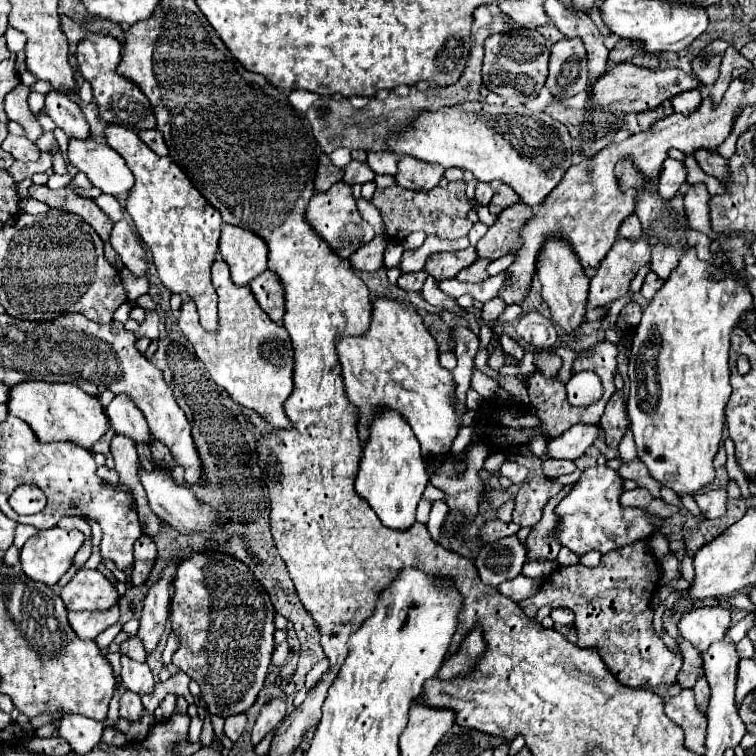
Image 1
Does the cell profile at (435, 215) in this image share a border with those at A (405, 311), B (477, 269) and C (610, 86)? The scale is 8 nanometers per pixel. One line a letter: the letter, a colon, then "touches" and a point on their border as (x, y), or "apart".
A: apart
B: apart
C: apart

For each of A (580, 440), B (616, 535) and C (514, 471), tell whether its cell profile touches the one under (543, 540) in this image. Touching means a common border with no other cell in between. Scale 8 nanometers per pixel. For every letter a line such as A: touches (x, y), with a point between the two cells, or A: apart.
A: apart
B: touches (558, 517)
C: apart

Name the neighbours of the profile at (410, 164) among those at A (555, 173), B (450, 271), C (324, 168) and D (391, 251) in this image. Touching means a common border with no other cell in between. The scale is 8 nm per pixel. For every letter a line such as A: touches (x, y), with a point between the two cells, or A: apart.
A: touches (423, 161)
B: apart
C: apart
D: apart

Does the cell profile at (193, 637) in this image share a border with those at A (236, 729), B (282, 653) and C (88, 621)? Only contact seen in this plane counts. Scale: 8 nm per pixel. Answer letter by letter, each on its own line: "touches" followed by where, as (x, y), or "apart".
A: touches (236, 713)
B: touches (271, 655)
C: apart

